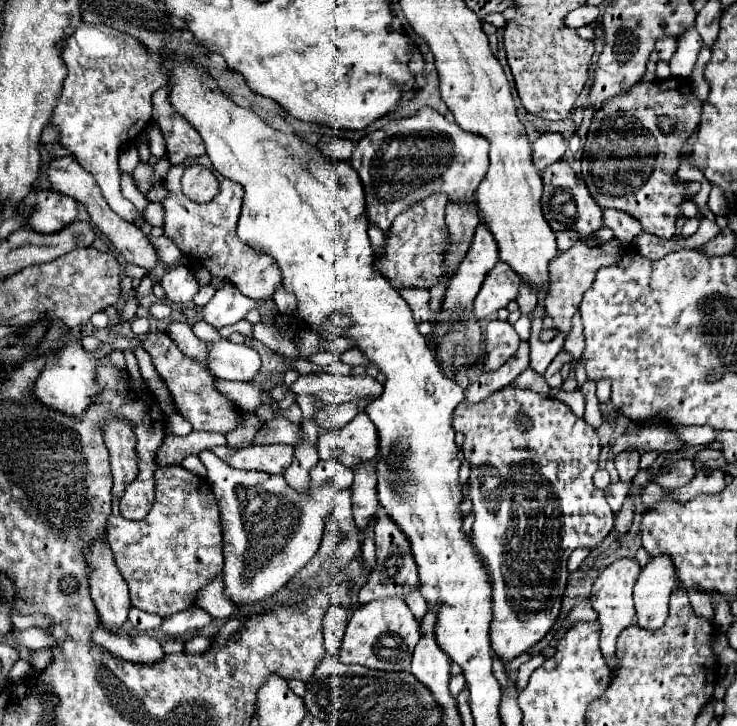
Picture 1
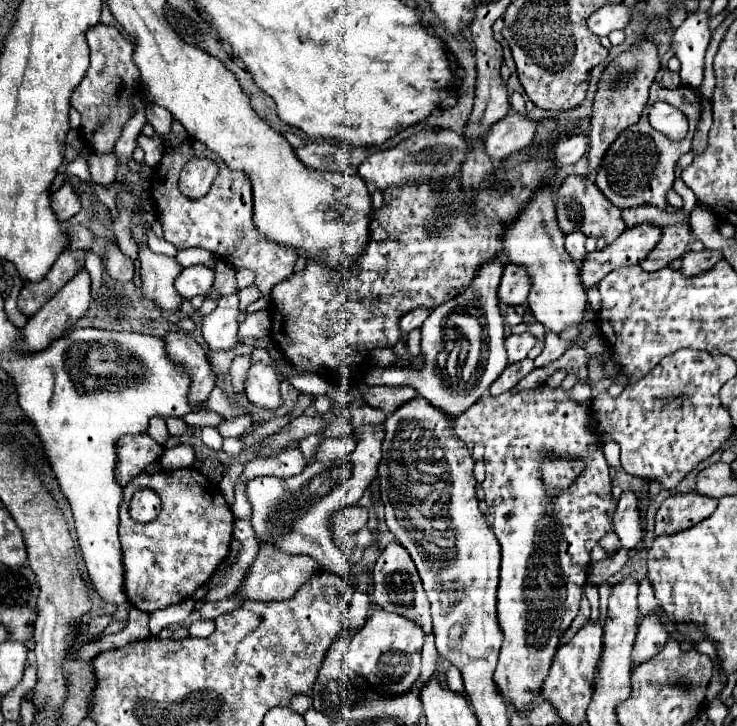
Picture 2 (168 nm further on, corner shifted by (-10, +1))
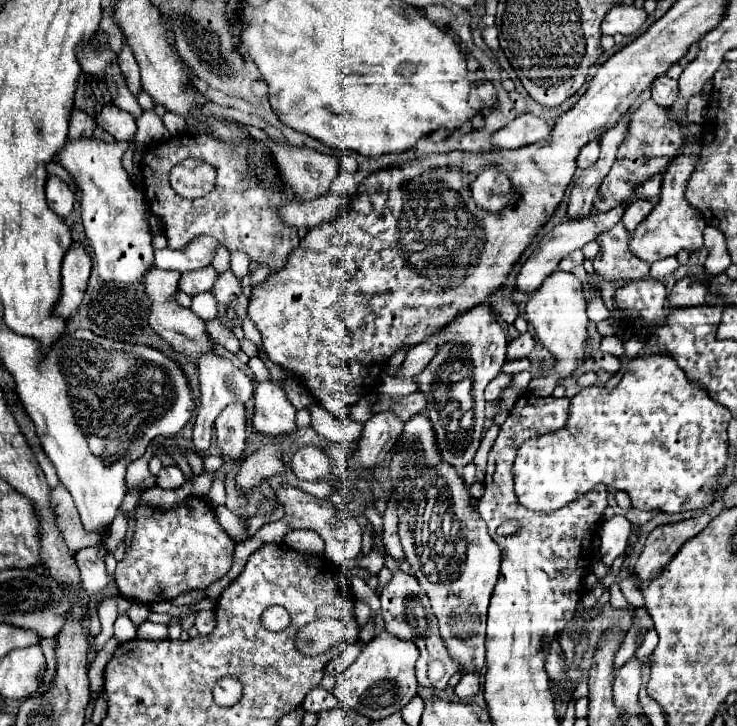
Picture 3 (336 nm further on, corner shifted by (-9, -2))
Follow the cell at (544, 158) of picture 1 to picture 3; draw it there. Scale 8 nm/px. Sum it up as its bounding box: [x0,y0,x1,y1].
[577,141,599,169]

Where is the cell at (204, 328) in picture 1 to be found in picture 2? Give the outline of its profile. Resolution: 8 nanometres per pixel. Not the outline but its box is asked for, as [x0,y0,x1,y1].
[230,356,250,392]

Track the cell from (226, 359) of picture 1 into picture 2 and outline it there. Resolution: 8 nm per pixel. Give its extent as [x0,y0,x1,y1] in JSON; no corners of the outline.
[246,362,286,408]

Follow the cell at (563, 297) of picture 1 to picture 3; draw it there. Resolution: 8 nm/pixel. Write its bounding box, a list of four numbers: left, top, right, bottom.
[631,139,707,263]

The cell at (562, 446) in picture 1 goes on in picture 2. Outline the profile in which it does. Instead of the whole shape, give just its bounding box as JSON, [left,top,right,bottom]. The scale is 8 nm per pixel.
[454,386,616,710]

